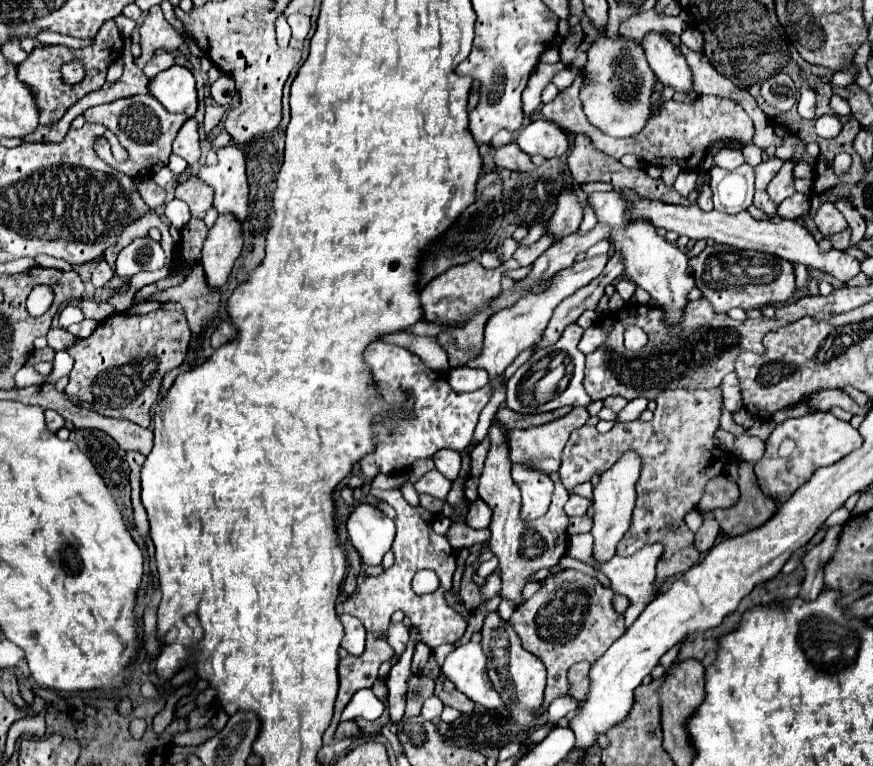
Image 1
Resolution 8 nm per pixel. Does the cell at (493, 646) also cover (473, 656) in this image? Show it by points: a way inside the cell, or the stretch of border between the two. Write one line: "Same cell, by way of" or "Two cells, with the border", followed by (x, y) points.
Two cells, with the border (481, 643), (482, 649), (488, 658), (487, 672), (490, 681), (494, 689), (500, 694), (504, 707)

